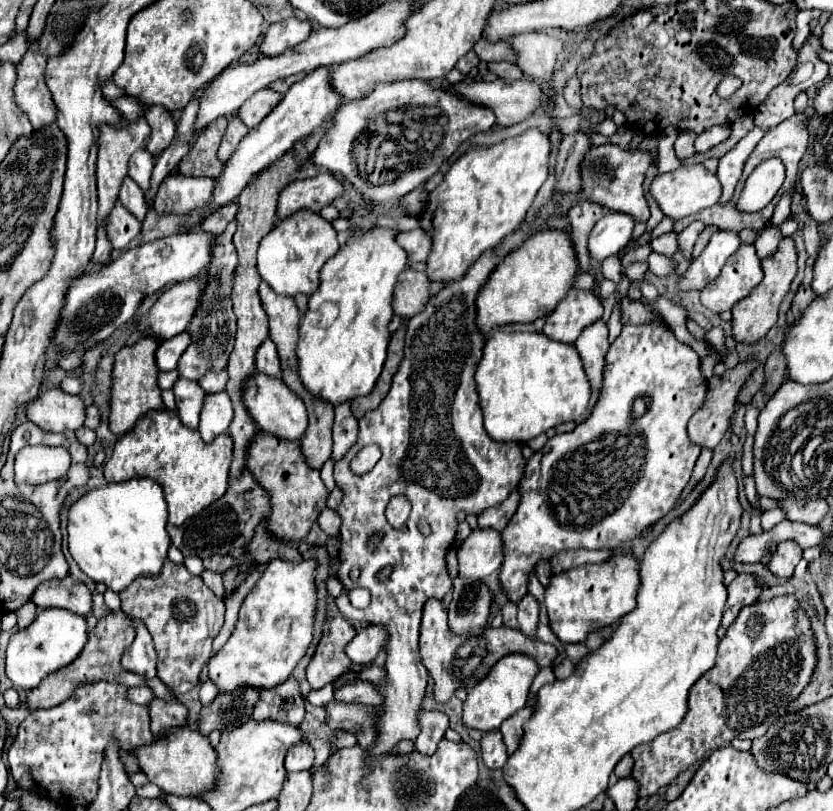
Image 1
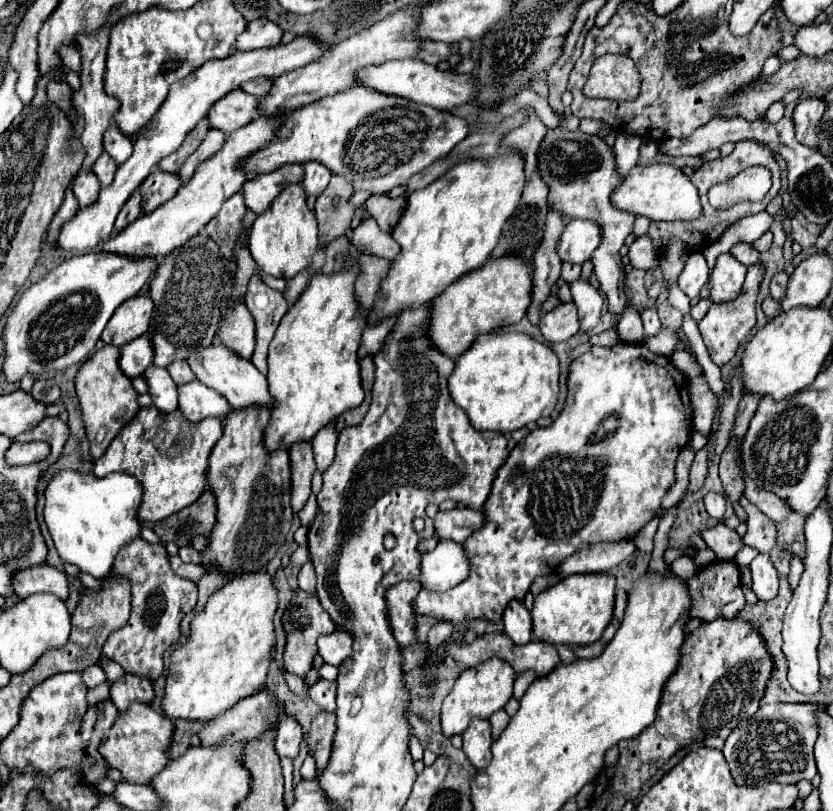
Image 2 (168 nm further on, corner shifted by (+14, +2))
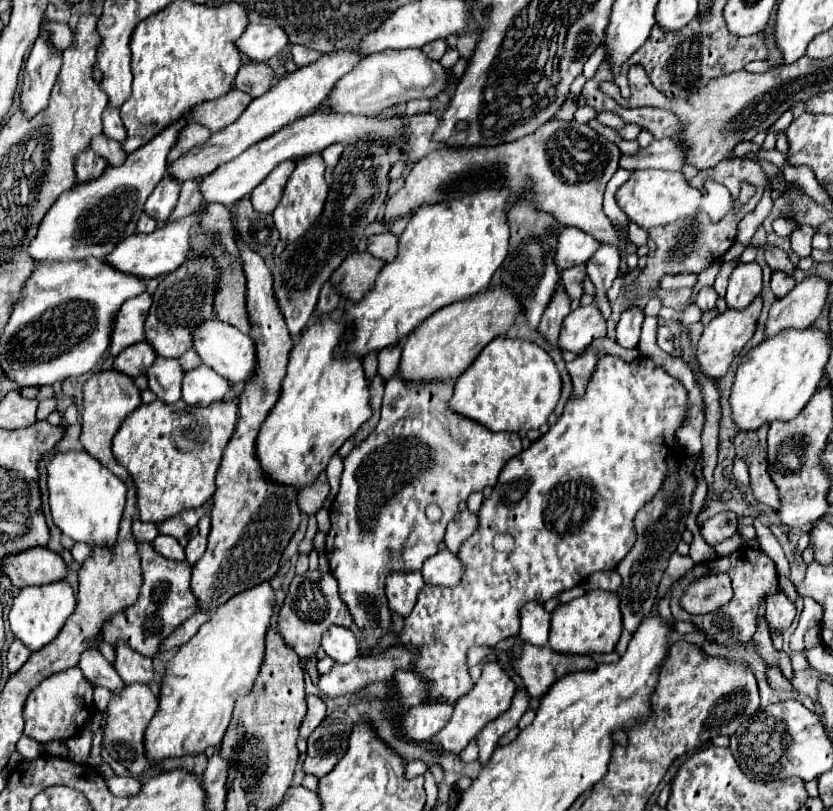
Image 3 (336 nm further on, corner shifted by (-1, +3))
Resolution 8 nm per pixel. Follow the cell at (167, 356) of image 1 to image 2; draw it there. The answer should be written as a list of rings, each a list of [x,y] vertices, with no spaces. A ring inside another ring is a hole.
[[[144,335],[144,337],[140,337],[140,339],[122,347],[122,351],[120,351],[122,371],[130,379],[144,375],[144,371],[152,365],[152,357],[154,357],[152,339],[150,339],[150,335]]]

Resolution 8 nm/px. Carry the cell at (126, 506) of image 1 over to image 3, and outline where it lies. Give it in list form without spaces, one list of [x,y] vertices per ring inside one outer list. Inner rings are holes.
[[[59,452],[47,462],[47,488],[49,508],[55,526],[73,538],[89,546],[113,546],[119,532],[121,514],[125,508],[125,484],[109,472],[89,452]]]

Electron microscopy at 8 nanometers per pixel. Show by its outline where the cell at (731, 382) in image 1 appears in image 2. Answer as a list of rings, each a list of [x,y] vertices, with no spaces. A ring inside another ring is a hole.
[[[704,375],[690,379],[690,407],[692,407],[692,423],[694,429],[702,435],[710,435],[712,421],[718,411],[718,397],[712,393]]]

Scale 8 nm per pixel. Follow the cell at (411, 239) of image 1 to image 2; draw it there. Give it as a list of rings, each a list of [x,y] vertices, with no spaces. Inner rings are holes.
[[[364,219],[356,229],[354,229],[354,237],[352,237],[352,245],[360,251],[360,253],[370,253],[370,255],[378,255],[384,259],[392,259],[400,253],[400,245],[394,241],[394,237],[390,233],[380,231],[378,223],[374,219]]]

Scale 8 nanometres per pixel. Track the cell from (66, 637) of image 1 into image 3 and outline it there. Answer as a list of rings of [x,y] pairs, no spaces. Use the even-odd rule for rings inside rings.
[[[57,580],[45,586],[25,586],[15,596],[11,612],[9,612],[9,624],[15,638],[19,638],[23,644],[29,646],[31,652],[47,646],[63,628],[67,616],[75,610],[75,592],[67,580]]]

